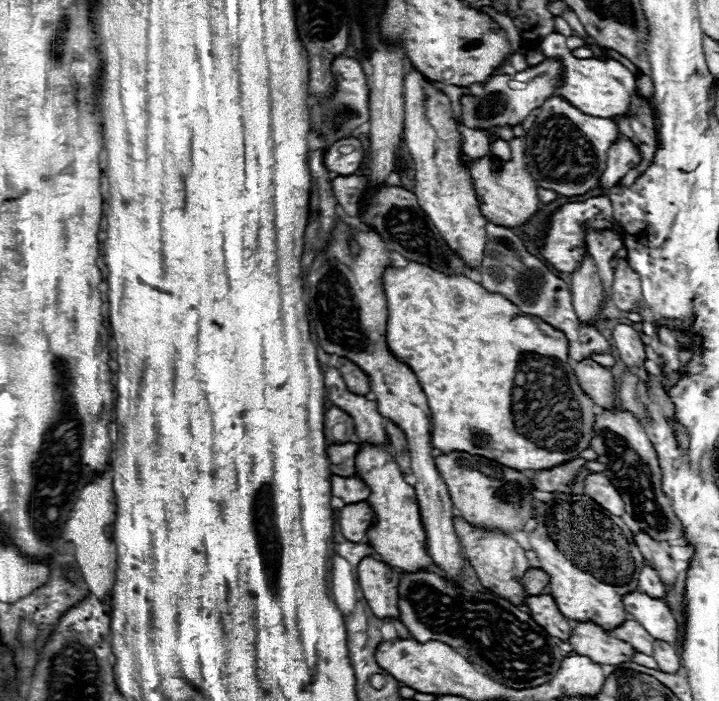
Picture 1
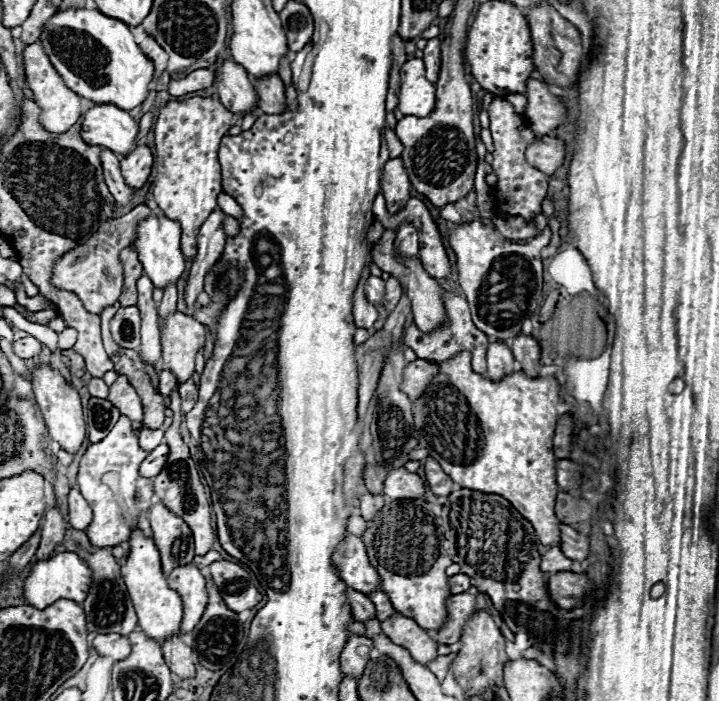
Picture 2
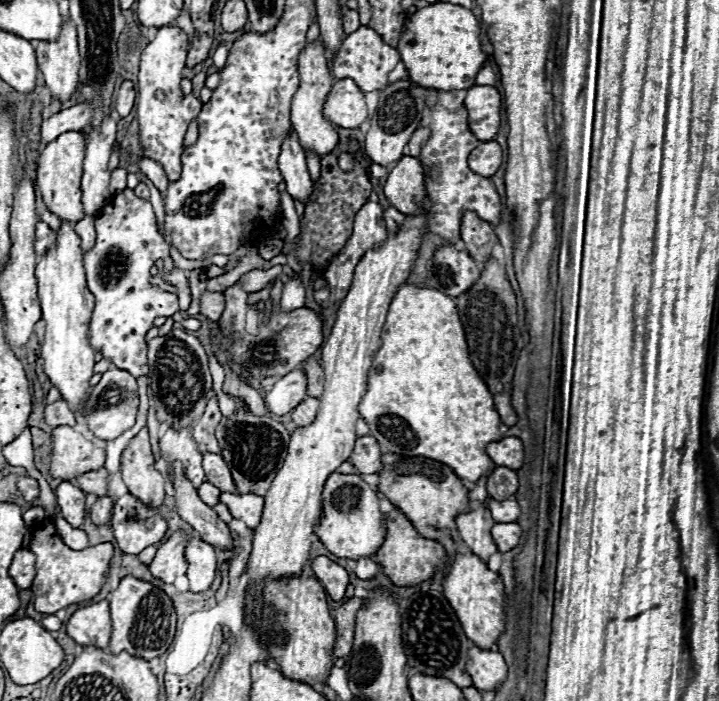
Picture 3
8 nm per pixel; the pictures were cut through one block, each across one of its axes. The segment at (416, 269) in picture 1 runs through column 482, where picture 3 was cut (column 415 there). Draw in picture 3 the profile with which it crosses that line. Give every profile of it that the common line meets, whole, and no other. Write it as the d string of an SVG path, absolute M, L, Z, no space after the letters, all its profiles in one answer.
M400 286L380 338L382 346L372 358L372 370L368 370L368 390L358 404L360 416L368 422L370 434L380 446L392 454L438 460L468 482L478 482L488 470L494 470L496 466L486 454L486 446L504 438L500 432L502 420L486 382L470 362L464 326L454 300L432 288Z

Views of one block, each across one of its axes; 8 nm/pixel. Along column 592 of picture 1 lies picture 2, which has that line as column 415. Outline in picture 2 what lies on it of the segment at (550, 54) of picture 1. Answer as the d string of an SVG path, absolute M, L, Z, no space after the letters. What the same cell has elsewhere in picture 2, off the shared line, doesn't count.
M420 58L408 60L402 66L400 76L402 88L398 96L398 110L404 116L428 116L436 104L436 88L426 80L424 62Z

